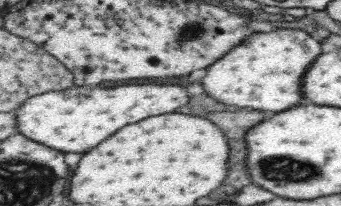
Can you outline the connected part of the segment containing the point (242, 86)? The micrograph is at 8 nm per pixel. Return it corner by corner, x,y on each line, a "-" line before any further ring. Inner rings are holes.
306,30
253,33
243,41
243,46
235,46
235,50
227,53
227,58
219,58
215,66
208,67
209,72
201,84
211,98
223,104
283,112
301,104
301,78
322,52
321,41
315,40

